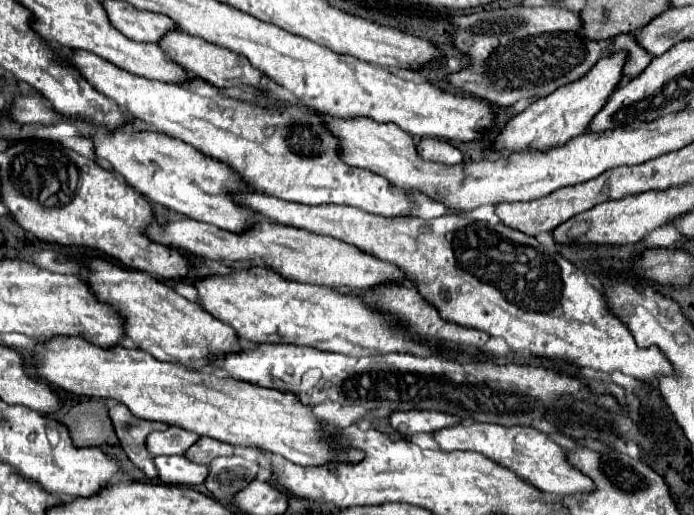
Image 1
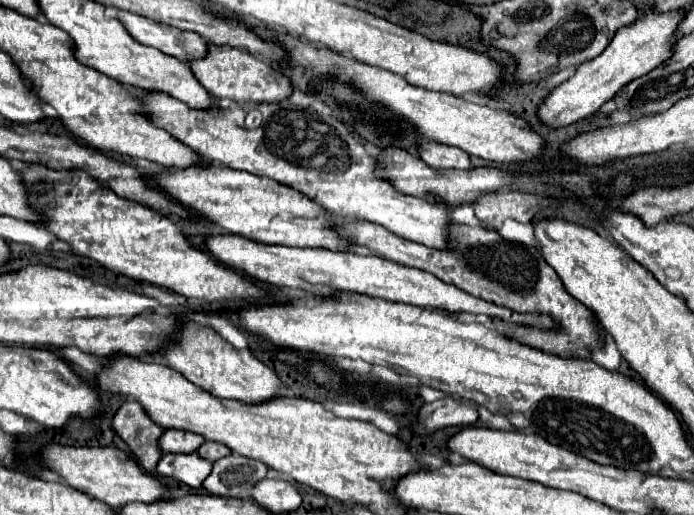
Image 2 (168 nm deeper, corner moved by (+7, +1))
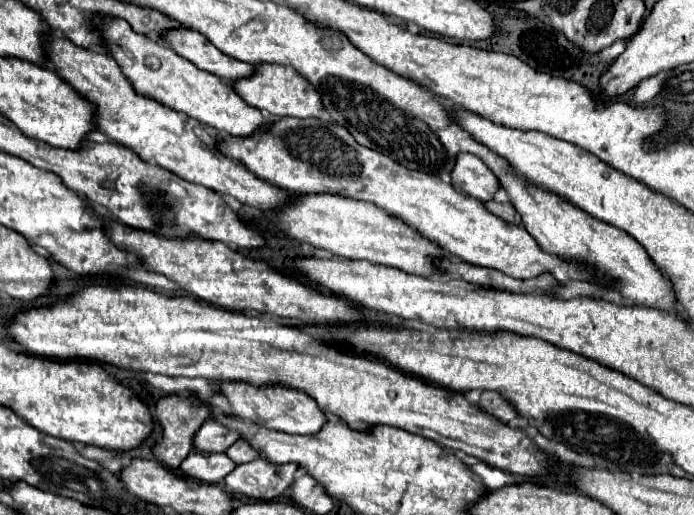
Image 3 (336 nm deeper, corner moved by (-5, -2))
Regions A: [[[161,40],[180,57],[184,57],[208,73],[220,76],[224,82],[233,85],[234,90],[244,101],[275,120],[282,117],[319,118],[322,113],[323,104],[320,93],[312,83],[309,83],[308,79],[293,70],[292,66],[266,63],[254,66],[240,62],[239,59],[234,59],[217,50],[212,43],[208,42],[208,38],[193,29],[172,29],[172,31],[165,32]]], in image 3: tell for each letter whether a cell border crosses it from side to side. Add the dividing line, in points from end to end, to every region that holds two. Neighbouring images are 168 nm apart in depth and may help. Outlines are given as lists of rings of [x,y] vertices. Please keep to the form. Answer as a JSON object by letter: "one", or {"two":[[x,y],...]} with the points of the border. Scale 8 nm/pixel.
{"A":{"two":[[256,66],[250,76],[239,78],[233,84]]}}

